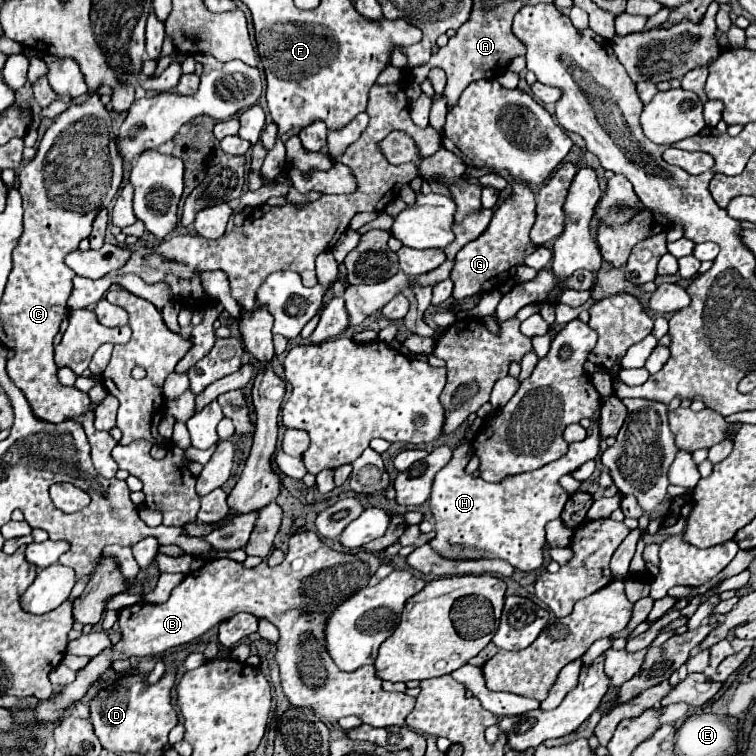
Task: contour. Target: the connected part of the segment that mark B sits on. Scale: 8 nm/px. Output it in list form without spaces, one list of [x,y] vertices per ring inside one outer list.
[[[314,531],[294,533],[290,537],[290,551],[286,553],[284,561],[276,567],[268,567],[266,561],[262,561],[254,569],[244,569],[240,563],[230,561],[230,559],[219,558],[206,561],[198,571],[192,571],[190,575],[184,577],[184,581],[180,585],[174,587],[174,591],[166,603],[162,603],[162,605],[138,603],[138,605],[122,609],[118,613],[118,625],[122,631],[122,639],[112,649],[94,657],[84,669],[80,669],[76,681],[66,685],[58,697],[42,703],[34,711],[34,715],[40,723],[54,723],[66,713],[66,709],[70,705],[74,705],[76,701],[80,701],[84,697],[88,687],[94,681],[98,681],[102,677],[102,673],[106,673],[112,667],[112,659],[116,659],[116,657],[146,657],[146,655],[164,653],[166,649],[176,647],[176,645],[184,645],[184,643],[200,637],[202,633],[206,633],[216,623],[222,623],[224,619],[230,619],[236,613],[244,611],[244,613],[250,613],[258,619],[266,619],[278,627],[280,637],[276,644],[278,653],[276,653],[275,658],[278,661],[278,667],[280,667],[282,689],[284,689],[286,697],[290,699],[292,707],[308,707],[318,717],[324,717],[328,721],[338,721],[346,715],[356,715],[362,719],[362,723],[372,725],[372,727],[404,725],[404,717],[410,713],[414,697],[408,697],[404,693],[384,691],[382,681],[376,677],[374,669],[368,665],[360,667],[358,671],[352,671],[352,673],[340,671],[334,665],[334,661],[328,657],[328,653],[324,653],[324,613],[328,613],[328,609],[332,609],[332,605],[338,605],[340,601],[344,601],[344,597],[350,597],[352,593],[356,593],[356,589],[366,587],[368,579],[376,573],[378,567],[380,567],[380,557],[376,553],[358,551],[352,555],[352,553],[332,551],[330,547],[326,547],[320,541],[320,537]]]

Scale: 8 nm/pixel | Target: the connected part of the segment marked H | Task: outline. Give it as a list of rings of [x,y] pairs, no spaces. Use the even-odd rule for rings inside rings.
[[[588,435],[584,441],[572,443],[562,461],[554,461],[532,473],[522,473],[520,477],[508,477],[500,485],[465,472],[472,452],[469,444],[454,447],[450,463],[434,477],[430,509],[436,519],[436,537],[430,545],[448,559],[500,557],[522,571],[542,567],[546,545],[544,525],[560,517],[568,499],[568,493],[558,487],[558,479],[598,455],[598,435]]]

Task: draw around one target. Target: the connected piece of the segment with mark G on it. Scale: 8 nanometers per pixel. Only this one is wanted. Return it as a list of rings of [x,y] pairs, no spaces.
[[[506,170],[496,173],[510,183],[512,193],[498,207],[488,229],[476,241],[470,241],[464,249],[460,249],[460,253],[456,255],[456,263],[450,273],[450,279],[454,281],[454,295],[452,295],[454,299],[478,295],[478,293],[482,293],[482,289],[488,289],[488,285],[498,285],[500,281],[504,281],[508,275],[514,273],[516,265],[524,263],[524,257],[528,257],[530,253],[534,253],[538,249],[538,245],[534,245],[528,237],[528,233],[534,225],[534,217],[536,217],[534,191],[522,179],[510,177],[510,173]]]

